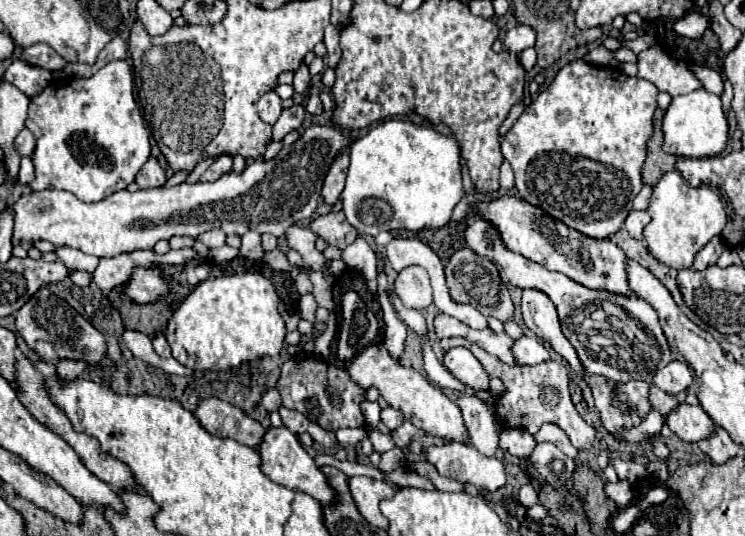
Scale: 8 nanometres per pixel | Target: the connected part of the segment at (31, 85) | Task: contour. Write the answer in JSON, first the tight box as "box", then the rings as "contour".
{"box":[3,59,51,97],"contour":[[[13,59],[3,73],[3,81],[13,83],[27,97],[31,97],[31,95],[39,95],[39,91],[47,87],[47,83],[51,81],[51,71],[35,67],[23,59]]]}

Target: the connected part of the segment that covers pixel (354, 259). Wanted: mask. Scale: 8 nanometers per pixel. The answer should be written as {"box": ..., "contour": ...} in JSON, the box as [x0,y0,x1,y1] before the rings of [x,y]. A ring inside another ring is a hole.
{"box":[343,235,377,295],"contour":[[[361,235],[351,245],[345,247],[343,261],[345,265],[361,271],[367,281],[367,289],[373,295],[377,295],[377,257],[375,257],[375,251],[369,247],[369,243]]]}

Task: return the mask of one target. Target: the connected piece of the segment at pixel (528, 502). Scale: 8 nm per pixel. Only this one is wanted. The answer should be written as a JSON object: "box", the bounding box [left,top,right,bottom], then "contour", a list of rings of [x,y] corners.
{"box":[519,483,539,507],"contour":[[[531,483],[521,485],[521,489],[519,489],[519,501],[521,501],[521,505],[525,505],[525,507],[531,507],[531,505],[539,503],[537,491],[533,489],[533,485],[531,485]]]}

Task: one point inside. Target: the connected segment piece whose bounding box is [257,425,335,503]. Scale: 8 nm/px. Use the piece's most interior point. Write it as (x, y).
(283, 460)

